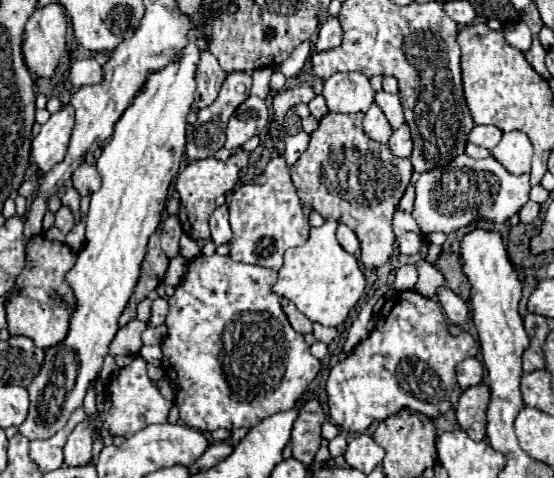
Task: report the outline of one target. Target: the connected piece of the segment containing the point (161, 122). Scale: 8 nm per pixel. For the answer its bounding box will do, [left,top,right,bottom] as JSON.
[17,26,205,440]

